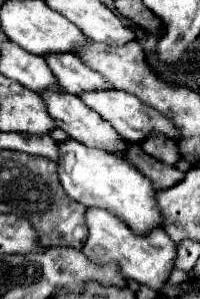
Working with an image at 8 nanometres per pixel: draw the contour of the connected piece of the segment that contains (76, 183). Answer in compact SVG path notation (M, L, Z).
M76 140L58 144L58 150L60 182L72 200L84 204L86 208L104 208L116 214L134 234L148 234L152 230L164 228L164 216L156 204L156 190L152 180L138 172L126 158L88 148Z

